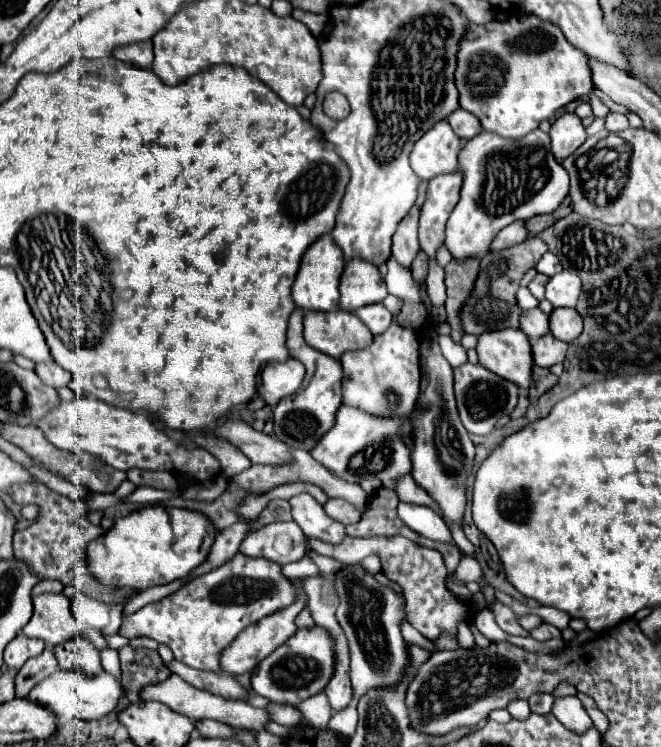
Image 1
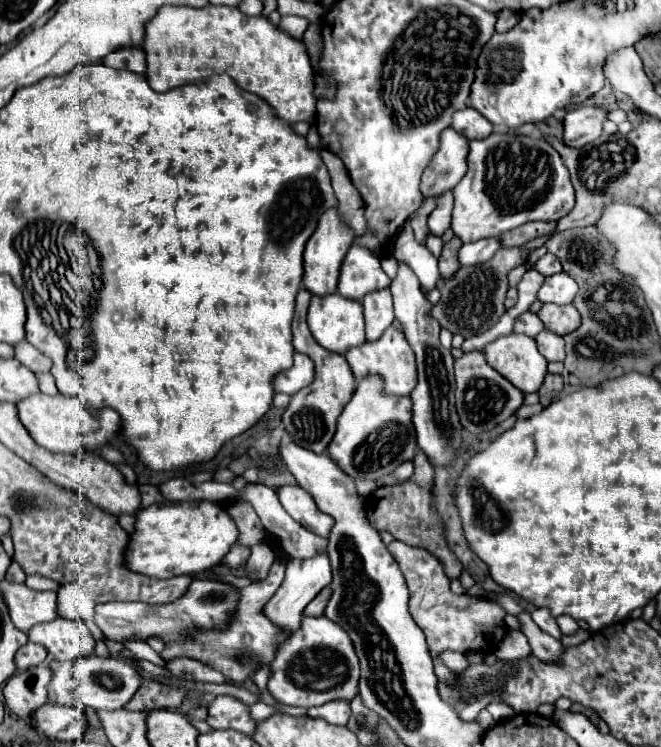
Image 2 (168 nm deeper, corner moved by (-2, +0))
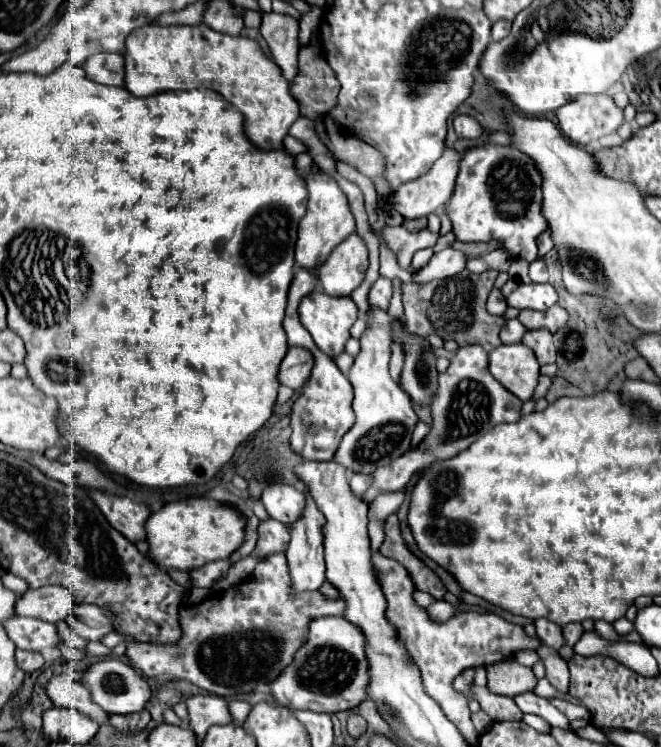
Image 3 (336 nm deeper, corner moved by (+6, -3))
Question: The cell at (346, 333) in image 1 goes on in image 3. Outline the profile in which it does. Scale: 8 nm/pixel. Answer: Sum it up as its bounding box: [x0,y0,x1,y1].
[300,291,358,357]

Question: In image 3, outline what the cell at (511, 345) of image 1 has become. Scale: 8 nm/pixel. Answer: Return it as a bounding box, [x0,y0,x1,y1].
[490,343,540,401]

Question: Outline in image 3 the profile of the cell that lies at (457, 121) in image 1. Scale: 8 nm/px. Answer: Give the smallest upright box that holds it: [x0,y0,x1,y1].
[454,115,484,139]

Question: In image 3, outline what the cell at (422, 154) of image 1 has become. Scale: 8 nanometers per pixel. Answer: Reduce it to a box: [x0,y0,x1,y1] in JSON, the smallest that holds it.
[392,147,460,219]

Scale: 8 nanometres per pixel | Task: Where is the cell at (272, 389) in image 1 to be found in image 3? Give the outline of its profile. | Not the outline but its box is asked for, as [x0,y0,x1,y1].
[278,347,314,391]

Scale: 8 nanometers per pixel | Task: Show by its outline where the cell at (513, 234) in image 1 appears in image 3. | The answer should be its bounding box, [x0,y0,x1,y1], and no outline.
[412,247,466,285]

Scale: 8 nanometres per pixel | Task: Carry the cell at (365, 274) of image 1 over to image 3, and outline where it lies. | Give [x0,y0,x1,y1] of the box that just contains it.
[320,233,368,295]

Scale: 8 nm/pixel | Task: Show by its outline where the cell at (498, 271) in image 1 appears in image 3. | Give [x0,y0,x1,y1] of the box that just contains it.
[402,271,502,351]

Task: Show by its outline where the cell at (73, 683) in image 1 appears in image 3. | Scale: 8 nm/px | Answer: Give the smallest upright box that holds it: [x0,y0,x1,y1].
[82,659,152,715]

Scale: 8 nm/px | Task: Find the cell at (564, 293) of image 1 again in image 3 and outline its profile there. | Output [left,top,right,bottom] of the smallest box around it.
[506,283,558,311]

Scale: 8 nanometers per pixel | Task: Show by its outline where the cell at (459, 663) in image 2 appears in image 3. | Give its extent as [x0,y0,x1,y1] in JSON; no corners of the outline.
[472,687,524,721]

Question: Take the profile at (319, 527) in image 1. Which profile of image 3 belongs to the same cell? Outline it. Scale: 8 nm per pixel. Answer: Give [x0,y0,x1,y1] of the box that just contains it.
[260,483,306,525]

